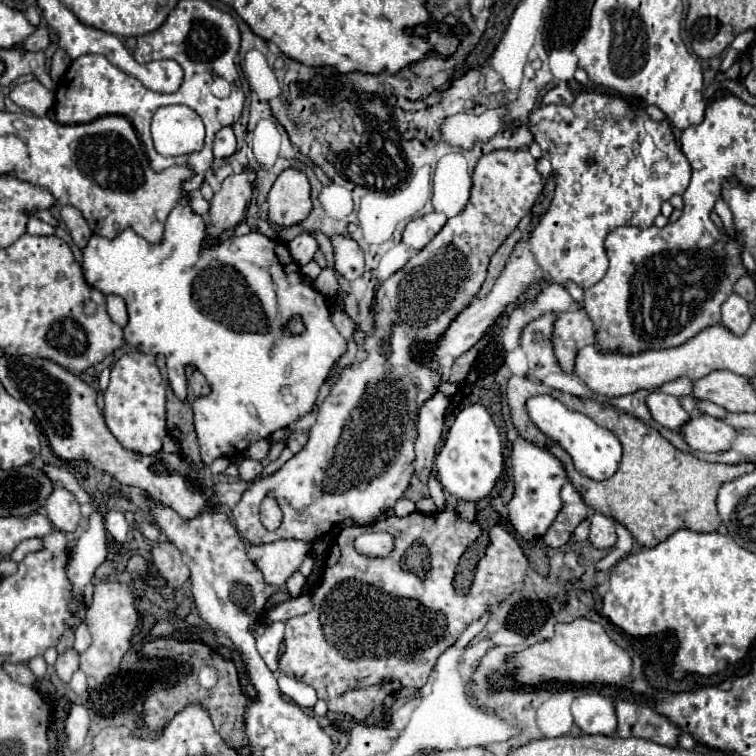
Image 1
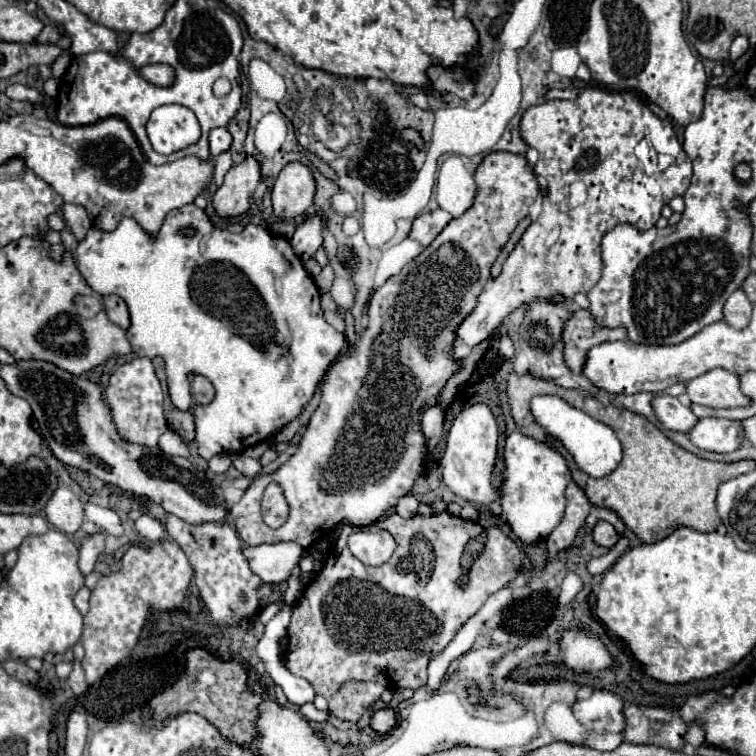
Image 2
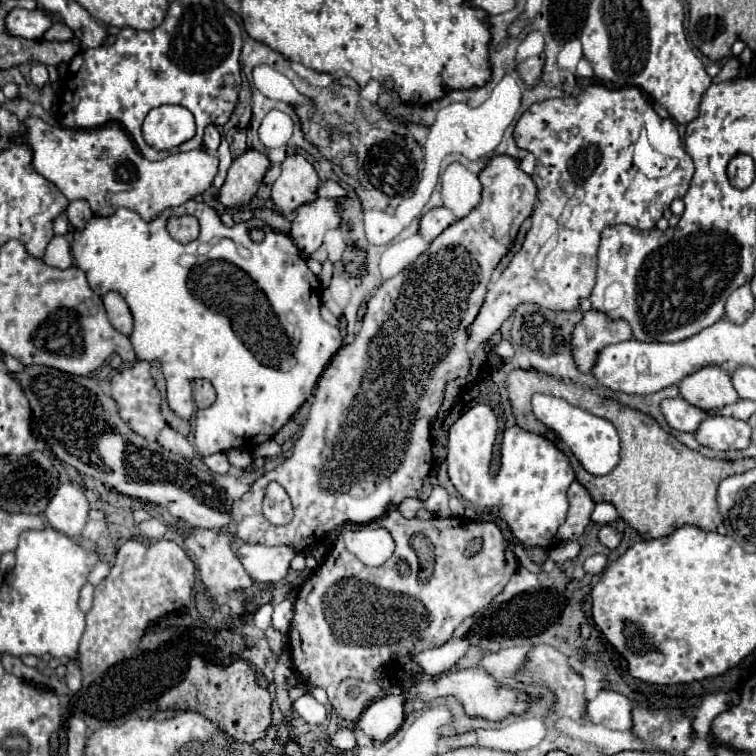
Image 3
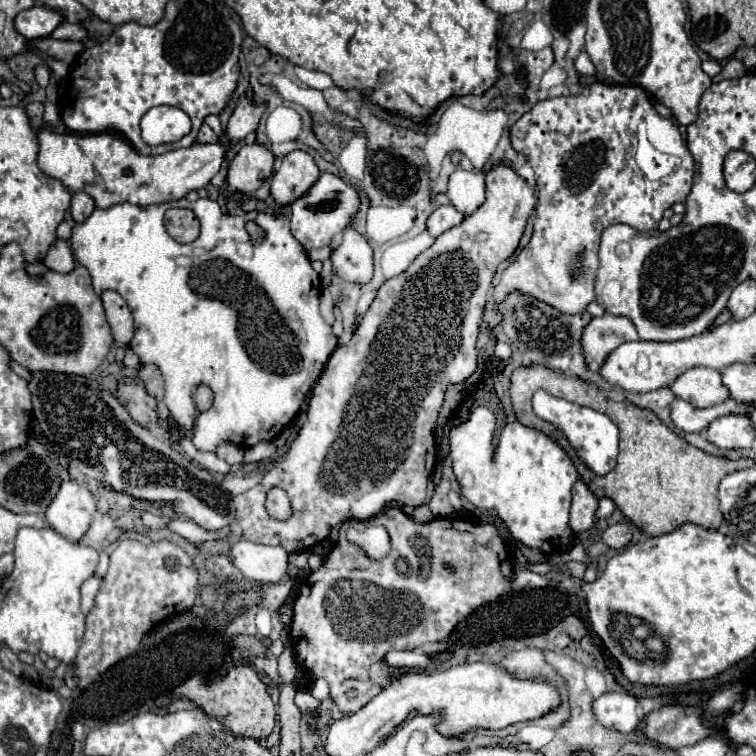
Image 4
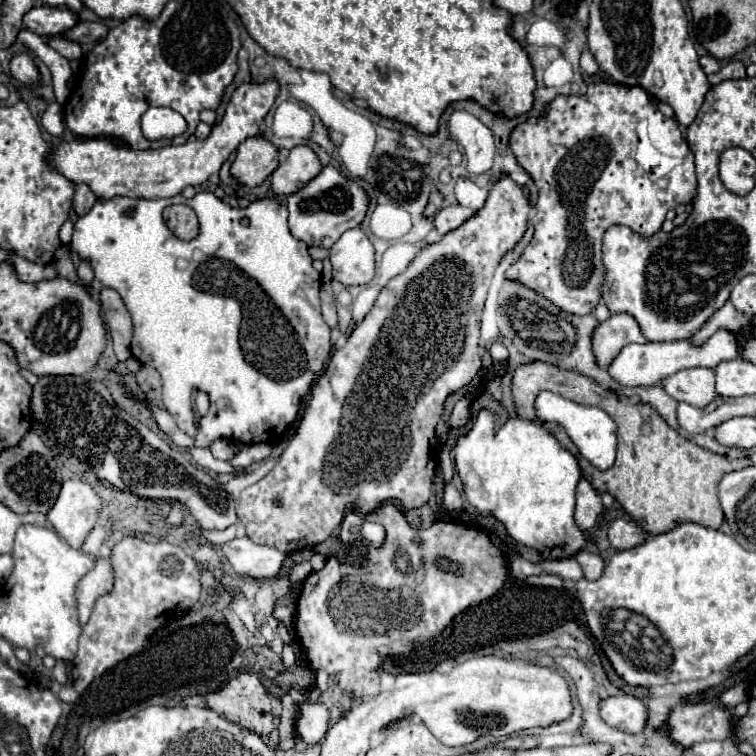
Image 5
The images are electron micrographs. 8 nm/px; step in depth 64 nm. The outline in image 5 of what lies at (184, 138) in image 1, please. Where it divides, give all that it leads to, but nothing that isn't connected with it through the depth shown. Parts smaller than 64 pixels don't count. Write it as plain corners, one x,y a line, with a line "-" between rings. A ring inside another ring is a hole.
148,108
142,116
142,134
150,142
180,136
186,128
184,116
172,108

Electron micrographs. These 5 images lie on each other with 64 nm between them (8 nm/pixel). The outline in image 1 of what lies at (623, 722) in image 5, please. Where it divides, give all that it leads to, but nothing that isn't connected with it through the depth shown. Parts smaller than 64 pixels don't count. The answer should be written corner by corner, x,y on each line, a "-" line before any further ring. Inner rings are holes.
598,692
582,694
572,702
572,716
576,726
584,734
614,734
616,730
616,712
612,698

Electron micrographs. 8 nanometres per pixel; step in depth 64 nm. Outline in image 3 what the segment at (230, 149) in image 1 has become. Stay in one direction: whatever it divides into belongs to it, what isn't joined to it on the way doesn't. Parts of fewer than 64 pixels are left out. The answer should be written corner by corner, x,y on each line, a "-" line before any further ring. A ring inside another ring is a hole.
208,126
206,132
204,132
204,146
208,152
216,152
218,146
220,146
220,132
216,126

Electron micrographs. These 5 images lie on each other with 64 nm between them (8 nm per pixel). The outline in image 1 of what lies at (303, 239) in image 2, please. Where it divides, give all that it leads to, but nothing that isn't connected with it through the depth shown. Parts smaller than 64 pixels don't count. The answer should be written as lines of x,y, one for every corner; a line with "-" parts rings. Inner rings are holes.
300,234
292,242
288,242
288,250
290,250
292,260
298,266
304,266
304,264
308,264
312,260
314,252
318,250
318,244
316,244
312,234

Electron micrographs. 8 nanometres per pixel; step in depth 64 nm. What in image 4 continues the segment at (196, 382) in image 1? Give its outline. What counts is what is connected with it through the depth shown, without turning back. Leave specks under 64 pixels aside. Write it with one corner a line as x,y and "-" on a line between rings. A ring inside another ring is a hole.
200,384
196,388
196,394
194,394
194,402
199,412
204,412
212,406
212,400
214,400
214,394
212,390
206,386
206,384

